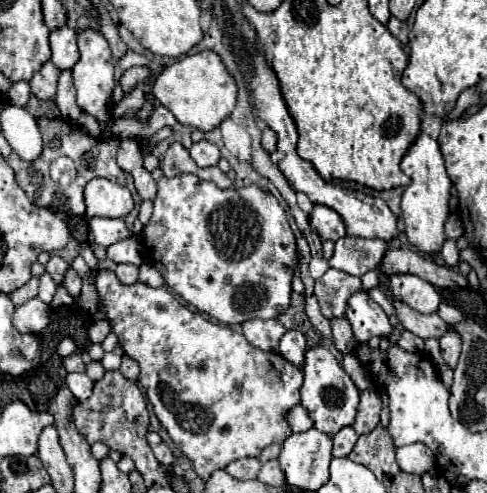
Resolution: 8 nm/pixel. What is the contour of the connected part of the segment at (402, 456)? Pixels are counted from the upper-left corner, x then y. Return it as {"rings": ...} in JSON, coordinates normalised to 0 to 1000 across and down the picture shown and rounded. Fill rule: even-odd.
{"rings":[[[846,899],[817,907],[813,935],[825,955],[871,963],[891,947],[891,919],[871,899]]]}

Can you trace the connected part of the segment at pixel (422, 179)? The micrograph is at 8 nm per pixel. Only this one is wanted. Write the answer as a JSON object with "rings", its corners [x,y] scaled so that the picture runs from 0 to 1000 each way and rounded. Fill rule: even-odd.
{"rings":[[[871,266],[858,270],[850,290],[838,298],[834,314],[825,318],[821,343],[842,355],[846,371],[825,396],[825,444],[834,460],[834,477],[850,501],[867,513],[895,513],[903,509],[912,481],[912,452],[920,440],[920,404],[924,404],[924,379],[928,367],[916,351],[912,323],[899,298],[899,286],[879,278]]]}

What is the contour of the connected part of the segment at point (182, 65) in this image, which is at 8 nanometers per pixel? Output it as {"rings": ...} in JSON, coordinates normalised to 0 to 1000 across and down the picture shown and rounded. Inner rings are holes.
{"rings":[[[427,99],[341,132],[333,148],[320,152],[312,189],[337,217],[357,229],[357,237],[374,254],[390,254],[411,266],[431,266],[448,258],[452,245],[464,241],[485,213],[485,168],[464,148],[452,116]]]}

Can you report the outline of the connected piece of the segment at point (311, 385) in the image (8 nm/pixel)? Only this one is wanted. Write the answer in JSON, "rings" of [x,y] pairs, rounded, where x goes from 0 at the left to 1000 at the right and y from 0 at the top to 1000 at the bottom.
{"rings":[[[641,704],[624,720],[624,781],[616,789],[620,826],[632,834],[645,866],[669,882],[690,882],[702,866],[723,862],[735,830],[735,789],[719,761],[669,704]]]}

